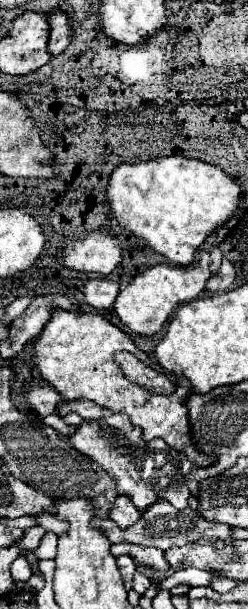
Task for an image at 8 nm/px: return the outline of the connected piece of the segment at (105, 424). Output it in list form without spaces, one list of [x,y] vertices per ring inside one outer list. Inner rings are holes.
[[[110,414],[94,422],[80,424],[78,432],[68,438],[78,452],[92,458],[102,466],[102,470],[108,472],[110,478],[116,482],[118,494],[128,494],[136,508],[142,512],[152,506],[152,502],[160,502],[164,498],[166,502],[172,502],[176,508],[186,508],[190,490],[184,482],[184,476],[180,474],[180,452],[170,448],[162,440],[144,442],[140,428],[130,422],[126,414]]]

